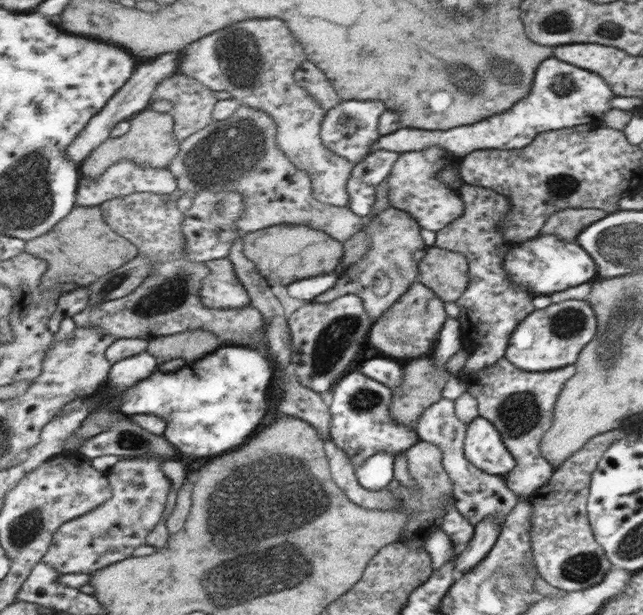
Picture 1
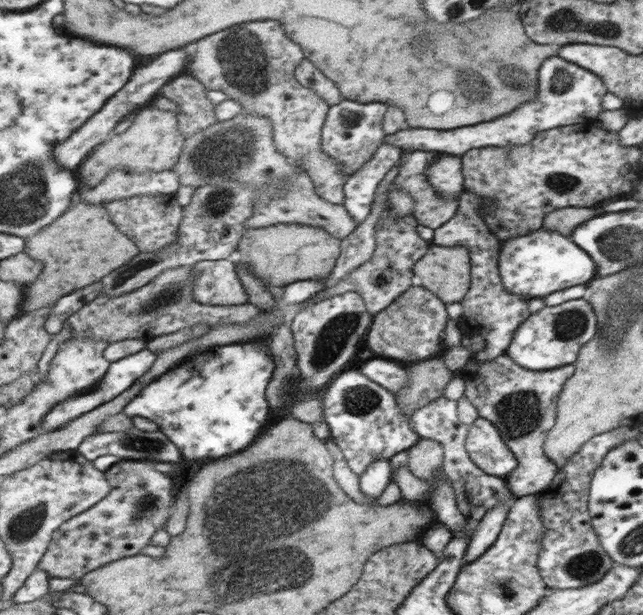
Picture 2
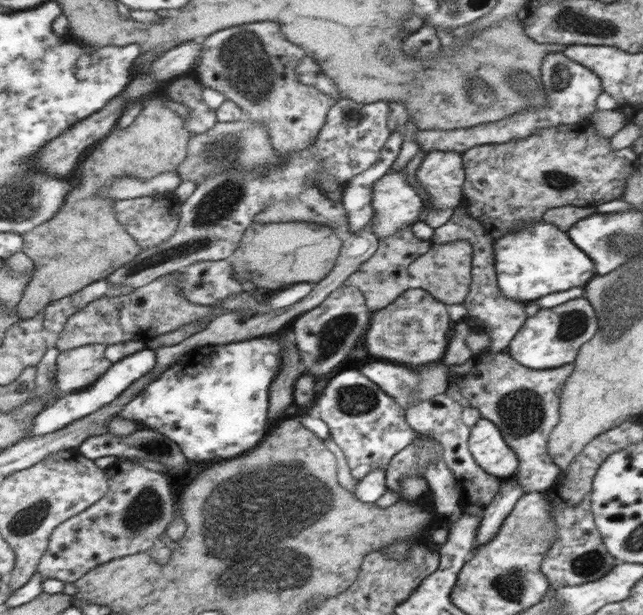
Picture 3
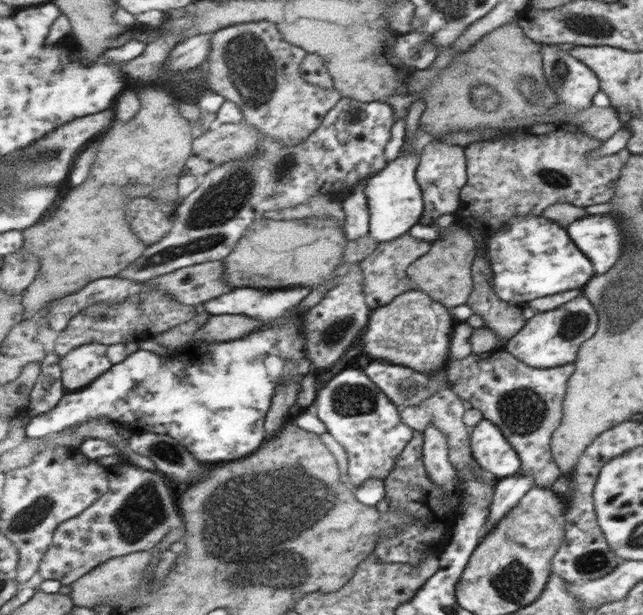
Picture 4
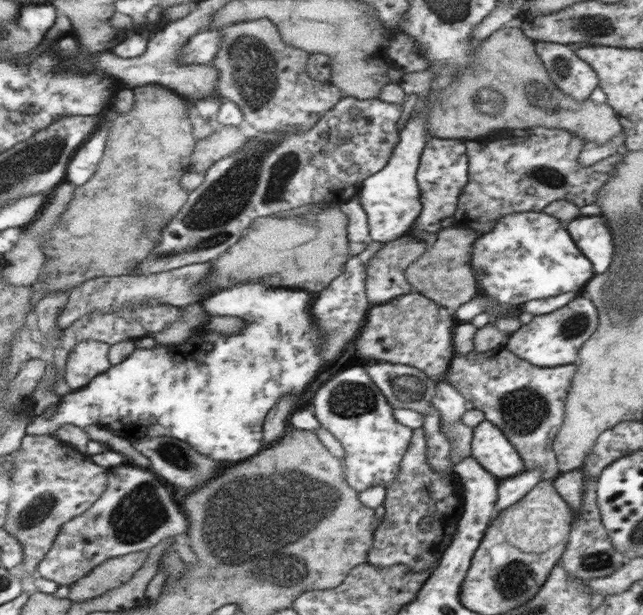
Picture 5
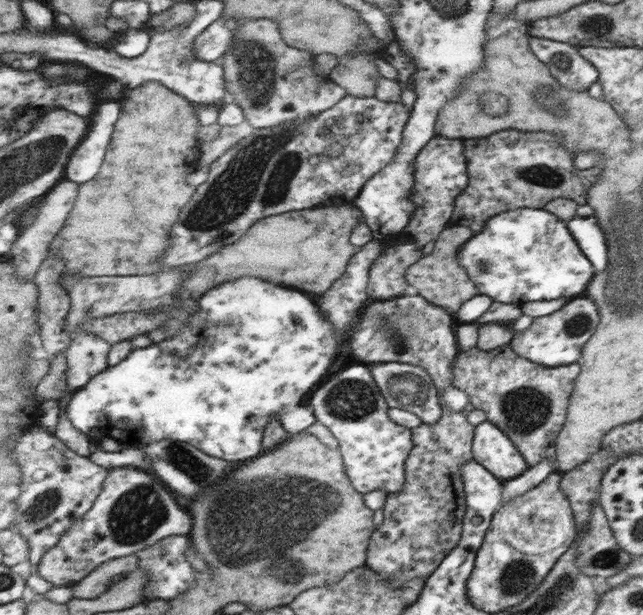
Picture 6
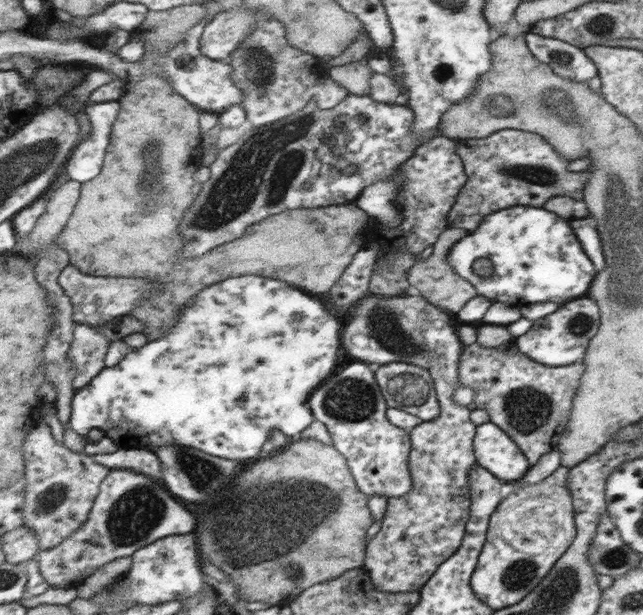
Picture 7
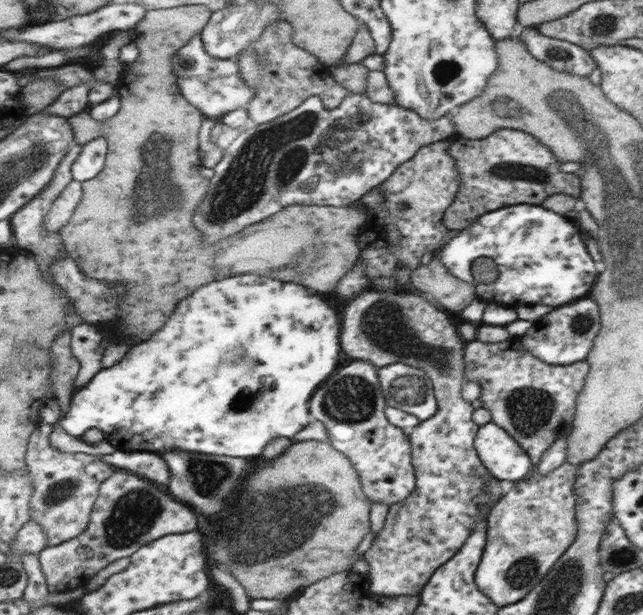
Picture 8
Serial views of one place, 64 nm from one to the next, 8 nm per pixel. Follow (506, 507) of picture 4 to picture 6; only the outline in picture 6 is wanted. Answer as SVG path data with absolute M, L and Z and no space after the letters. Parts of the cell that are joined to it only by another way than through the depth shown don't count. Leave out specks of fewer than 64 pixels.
M556 457L555 460L547 458L545 461L539 462L536 466L526 469L520 477L504 482L503 503L510 502L513 498L541 484L554 471L554 464L557 464Z

